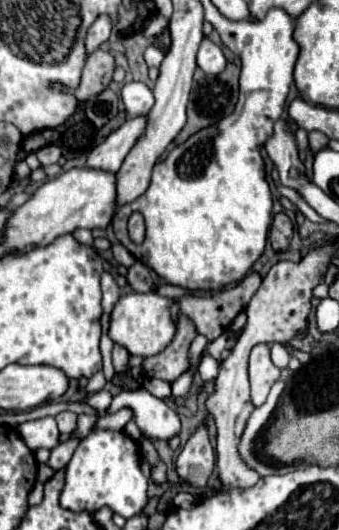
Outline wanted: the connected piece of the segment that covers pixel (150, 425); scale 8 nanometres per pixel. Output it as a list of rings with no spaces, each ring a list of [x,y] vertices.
[[[145,389],[121,391],[117,397],[113,397],[107,413],[117,413],[125,405],[133,409],[135,423],[145,439],[169,441],[181,433],[179,415],[169,405],[165,405],[163,399],[153,397]]]

